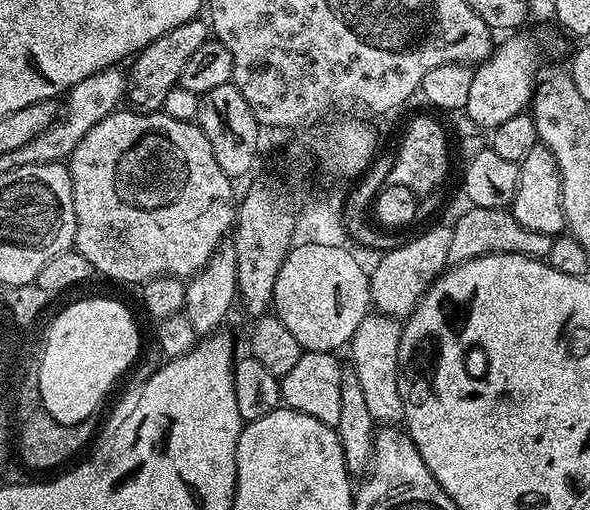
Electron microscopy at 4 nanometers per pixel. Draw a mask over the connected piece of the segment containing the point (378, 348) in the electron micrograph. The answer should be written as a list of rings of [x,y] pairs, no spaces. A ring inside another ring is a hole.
[[[370,314],[359,322],[359,330],[355,330],[347,352],[353,355],[351,366],[359,378],[359,387],[371,409],[371,418],[375,422],[389,426],[402,419],[403,398],[399,394],[399,386],[403,375],[403,366],[399,362],[399,346],[401,345],[402,325],[394,317]]]

